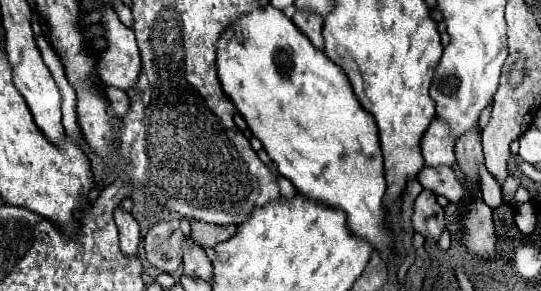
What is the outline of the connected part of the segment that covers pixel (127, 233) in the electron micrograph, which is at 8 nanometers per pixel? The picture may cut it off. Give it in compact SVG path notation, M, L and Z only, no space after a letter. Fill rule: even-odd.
M116 207L116 211L114 211L114 219L118 225L118 235L120 235L120 251L126 257L136 257L138 243L140 243L138 221L130 213L122 211L120 207Z

